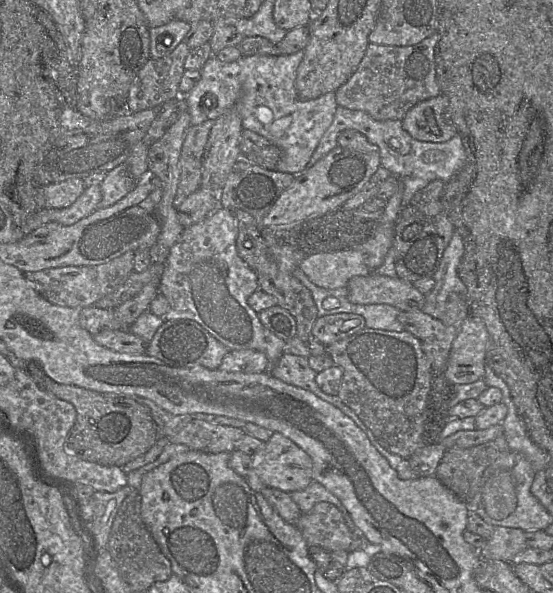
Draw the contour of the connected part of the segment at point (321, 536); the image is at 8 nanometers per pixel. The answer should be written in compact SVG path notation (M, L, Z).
M318 502L311 511L303 513L296 523L308 546L319 546L329 552L344 550L348 553L362 549L368 540L361 533L354 533L346 524L341 511L329 502Z

